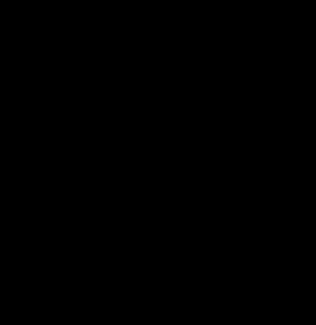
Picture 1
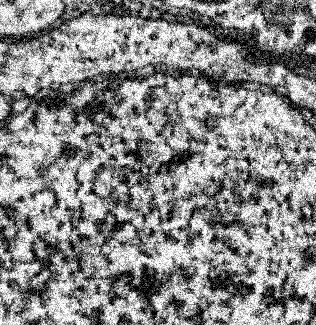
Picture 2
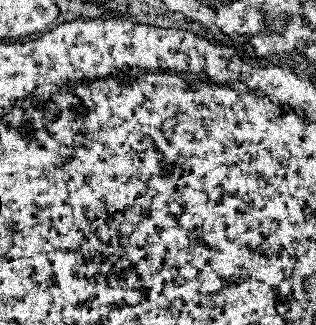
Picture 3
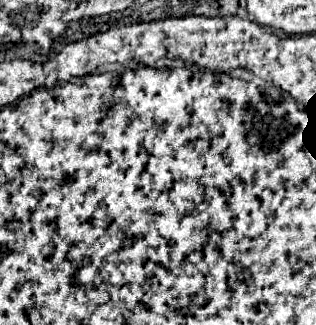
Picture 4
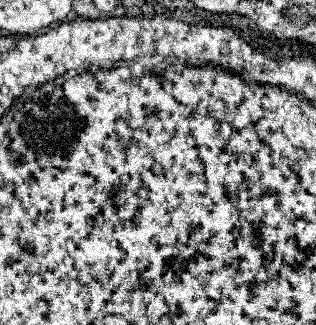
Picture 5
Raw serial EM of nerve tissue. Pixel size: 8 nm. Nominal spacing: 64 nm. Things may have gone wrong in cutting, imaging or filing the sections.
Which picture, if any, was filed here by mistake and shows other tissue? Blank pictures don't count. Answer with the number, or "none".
none

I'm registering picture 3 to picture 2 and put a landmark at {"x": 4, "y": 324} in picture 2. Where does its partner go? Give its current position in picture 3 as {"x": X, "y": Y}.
{"x": 13, "y": 320}

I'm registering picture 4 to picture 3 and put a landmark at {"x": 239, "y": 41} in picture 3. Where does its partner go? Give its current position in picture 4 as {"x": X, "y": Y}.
{"x": 67, "y": 37}

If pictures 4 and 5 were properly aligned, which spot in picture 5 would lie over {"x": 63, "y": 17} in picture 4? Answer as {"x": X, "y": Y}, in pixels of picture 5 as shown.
{"x": 252, "y": 17}

